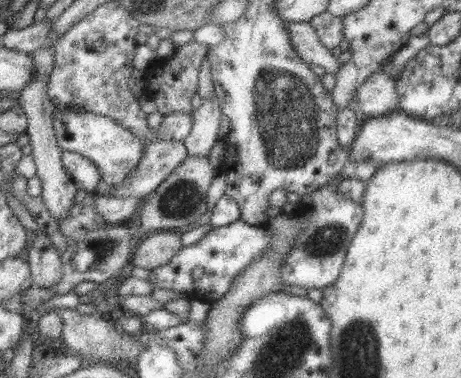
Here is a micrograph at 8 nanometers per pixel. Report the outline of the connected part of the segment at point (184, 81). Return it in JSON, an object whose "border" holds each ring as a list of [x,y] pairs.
{"border":[[[190,41],[184,46],[175,48],[172,58],[160,59],[150,63],[144,70],[145,90],[150,95],[156,106],[156,110],[161,115],[167,115],[169,112],[180,111],[181,113],[192,112],[190,110],[189,100],[196,93],[196,82],[198,82],[198,70],[201,62],[206,57],[208,47],[198,42]]]}

